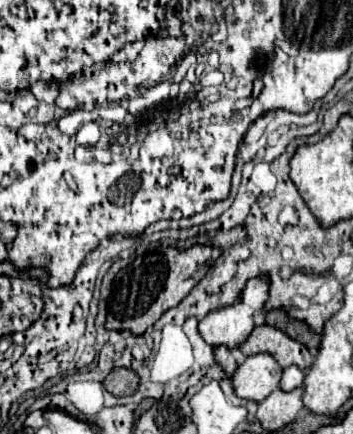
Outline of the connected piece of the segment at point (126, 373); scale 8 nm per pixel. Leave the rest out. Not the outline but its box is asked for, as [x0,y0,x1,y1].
[103,369,139,397]

